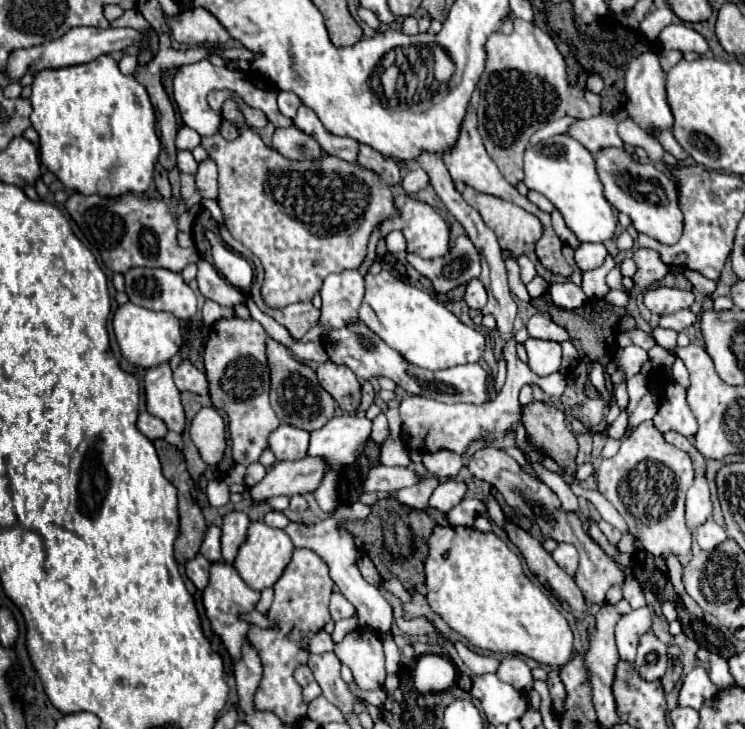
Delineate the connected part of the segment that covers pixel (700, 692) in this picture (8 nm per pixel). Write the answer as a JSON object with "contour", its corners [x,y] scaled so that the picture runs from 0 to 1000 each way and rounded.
{"contour":[[[933,915],[928,923],[922,923],[922,929],[917,931],[914,948],[911,948],[911,970],[930,970],[938,973],[946,962],[952,962],[952,956],[957,956],[957,951],[962,951],[965,945],[954,937],[949,920],[944,915]]]}

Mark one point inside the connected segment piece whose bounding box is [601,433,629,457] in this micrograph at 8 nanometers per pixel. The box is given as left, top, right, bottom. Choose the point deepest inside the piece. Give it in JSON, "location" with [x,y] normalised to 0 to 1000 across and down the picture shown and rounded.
{"location":[821,612]}

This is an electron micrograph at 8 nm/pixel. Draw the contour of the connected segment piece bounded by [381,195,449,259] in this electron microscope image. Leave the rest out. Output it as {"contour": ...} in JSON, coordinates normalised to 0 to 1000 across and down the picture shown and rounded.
{"contour":[[[536,267],[530,281],[538,287],[538,298],[517,303],[511,325],[536,314],[546,328],[546,347],[562,347],[568,355],[592,353],[603,344],[603,311],[579,281],[549,267]]]}

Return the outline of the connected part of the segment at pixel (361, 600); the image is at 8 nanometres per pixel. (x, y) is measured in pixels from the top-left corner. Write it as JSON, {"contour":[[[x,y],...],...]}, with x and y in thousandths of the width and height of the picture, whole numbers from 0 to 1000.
{"contour":[[[474,690],[474,693],[458,693],[452,695],[450,706],[442,709],[442,712],[434,712],[428,717],[396,717],[391,715],[385,723],[383,723],[383,731],[391,737],[393,748],[396,750],[404,750],[404,753],[417,753],[423,756],[442,778],[442,789],[447,794],[447,800],[455,805],[455,811],[479,833],[479,841],[482,841],[482,857],[485,863],[498,863],[503,866],[506,871],[517,871],[522,868],[525,863],[525,855],[528,855],[528,835],[525,830],[519,827],[519,822],[509,813],[506,805],[495,802],[479,775],[477,775],[477,764],[479,764],[479,750],[474,745],[474,734],[468,728],[463,728],[458,720],[463,715],[477,715],[477,712],[490,712],[495,706],[498,695],[495,693],[487,693],[487,690]]]}

